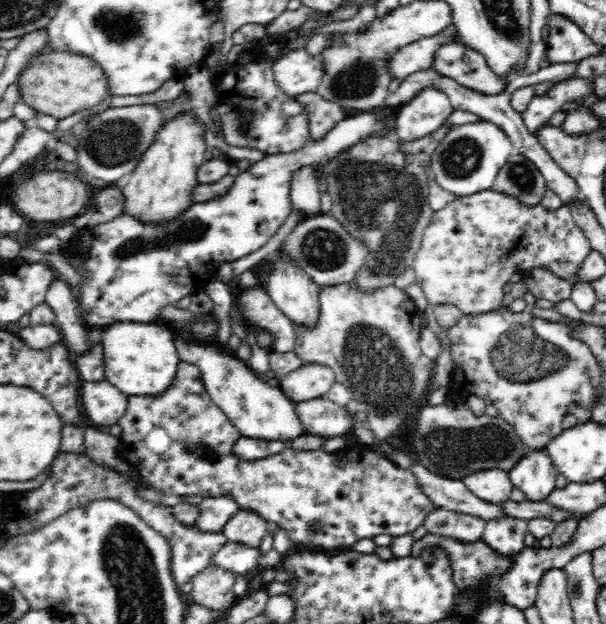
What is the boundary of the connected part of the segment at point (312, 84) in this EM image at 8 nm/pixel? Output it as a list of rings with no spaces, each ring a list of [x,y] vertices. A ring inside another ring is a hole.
[[[304,47],[288,49],[281,59],[273,63],[275,84],[289,96],[314,92],[322,77],[320,63],[320,56],[311,56]]]

